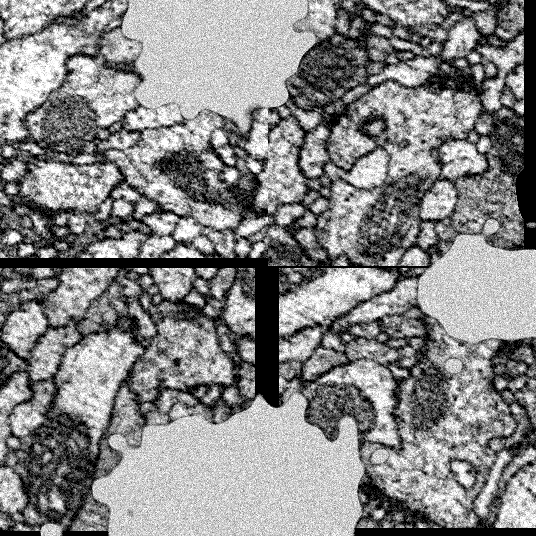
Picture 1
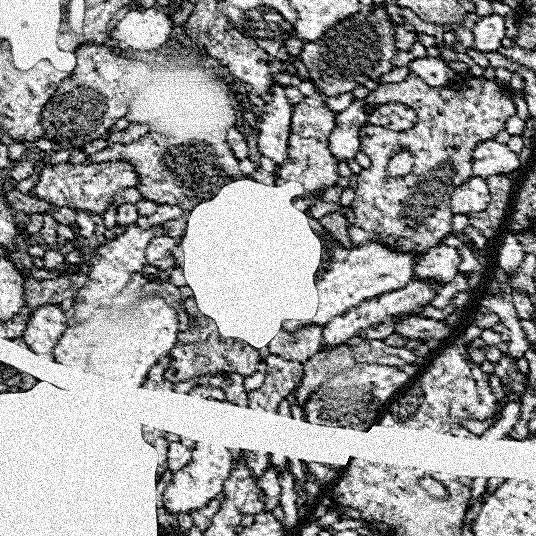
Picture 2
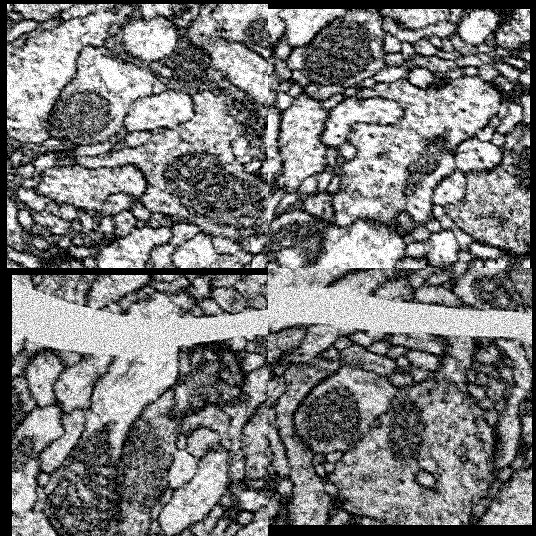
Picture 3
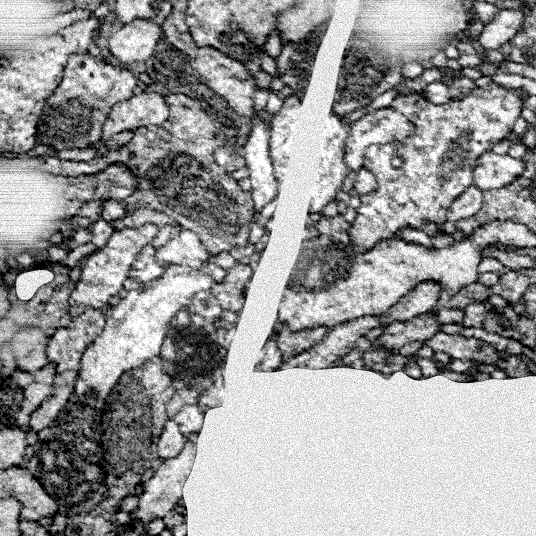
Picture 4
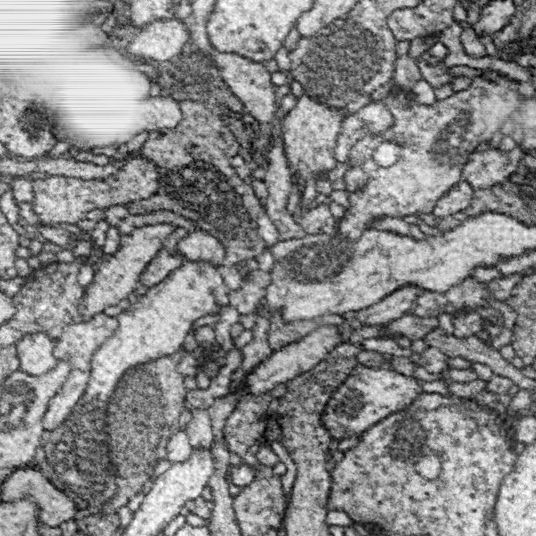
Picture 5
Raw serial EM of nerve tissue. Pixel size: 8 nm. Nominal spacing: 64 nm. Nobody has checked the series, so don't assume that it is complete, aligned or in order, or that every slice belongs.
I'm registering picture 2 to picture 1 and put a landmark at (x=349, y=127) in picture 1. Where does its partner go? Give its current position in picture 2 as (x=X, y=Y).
(x=374, y=116)

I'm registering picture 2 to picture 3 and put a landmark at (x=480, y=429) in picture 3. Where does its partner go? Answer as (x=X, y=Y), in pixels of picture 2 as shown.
(x=479, y=390)

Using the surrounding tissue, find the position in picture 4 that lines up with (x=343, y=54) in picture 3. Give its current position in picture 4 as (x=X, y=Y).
(x=356, y=67)

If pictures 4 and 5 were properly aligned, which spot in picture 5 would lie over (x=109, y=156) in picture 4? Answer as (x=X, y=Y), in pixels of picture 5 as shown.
(x=121, y=159)

